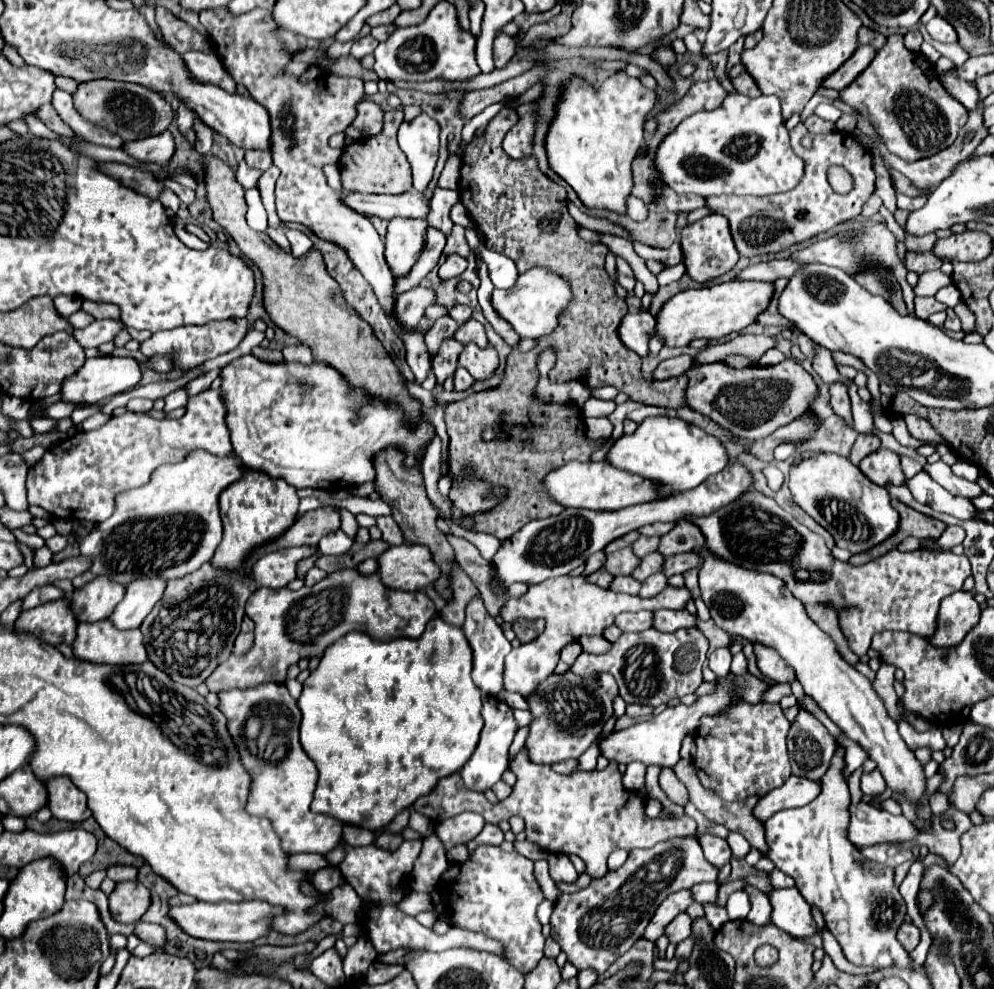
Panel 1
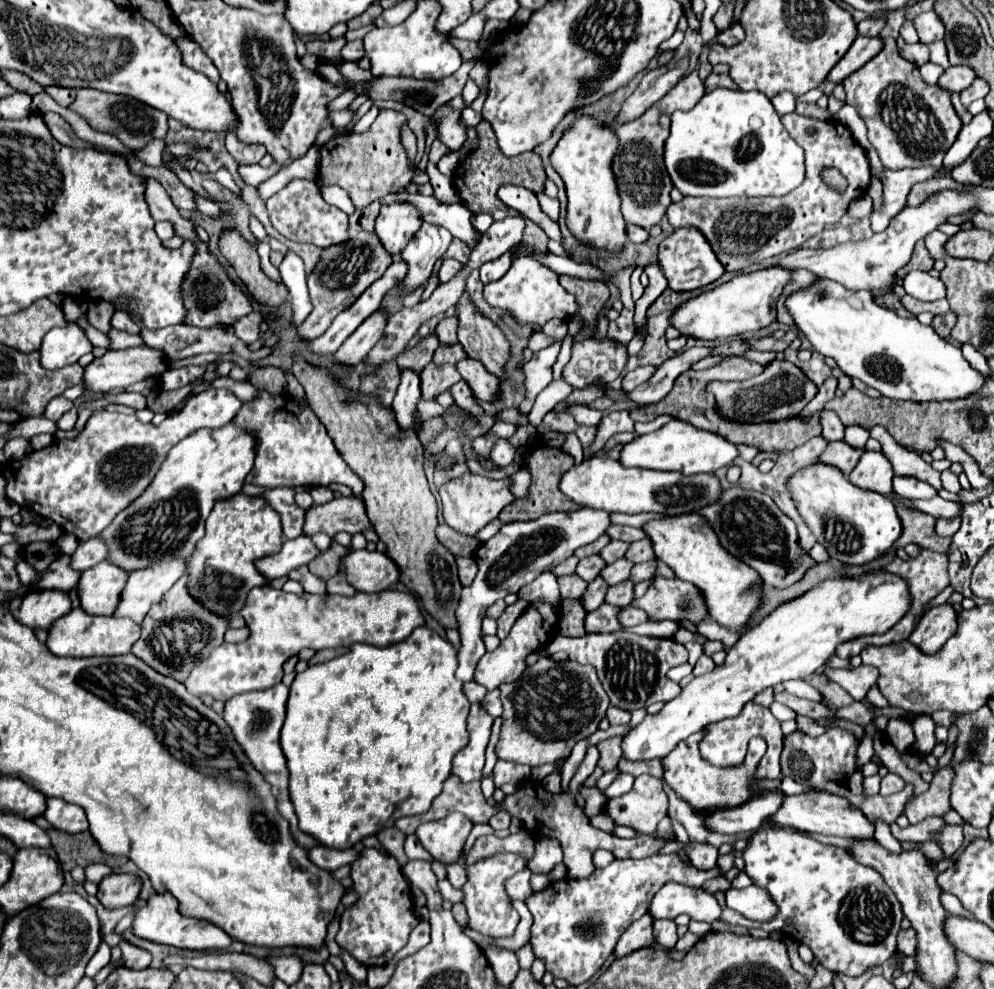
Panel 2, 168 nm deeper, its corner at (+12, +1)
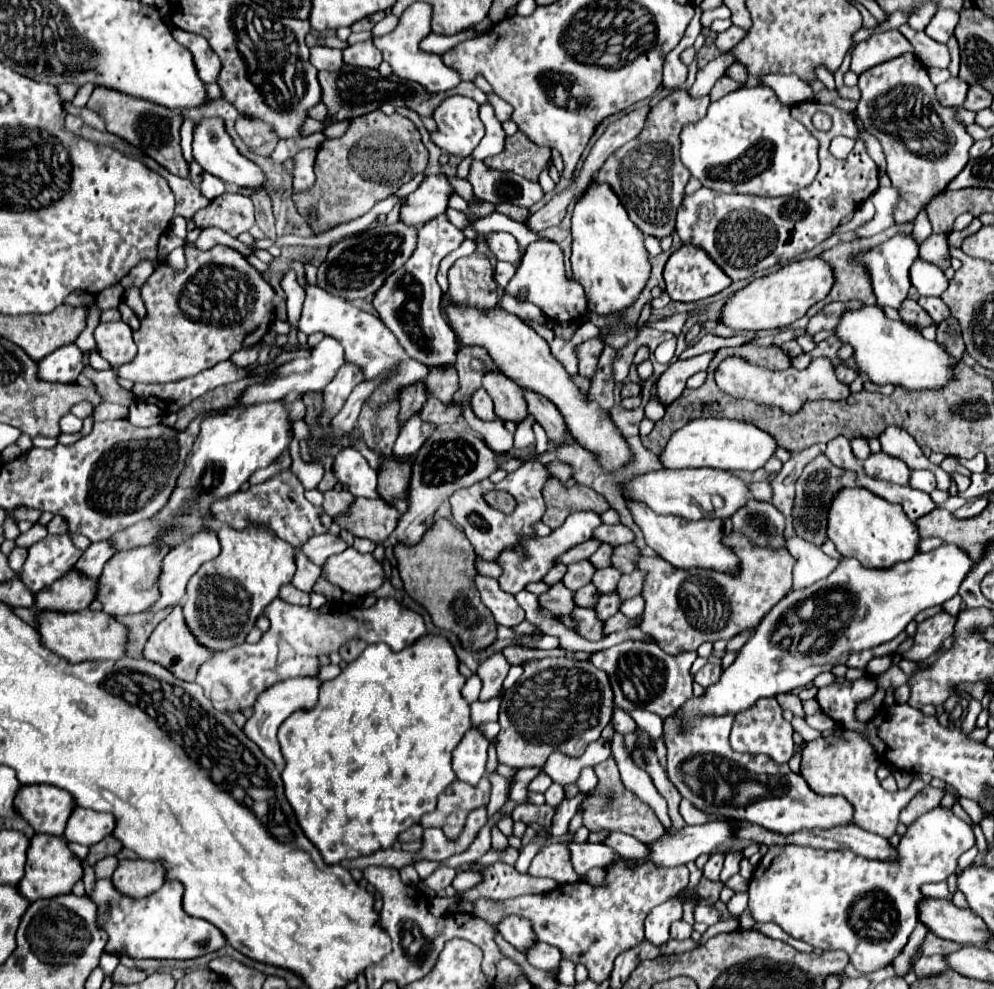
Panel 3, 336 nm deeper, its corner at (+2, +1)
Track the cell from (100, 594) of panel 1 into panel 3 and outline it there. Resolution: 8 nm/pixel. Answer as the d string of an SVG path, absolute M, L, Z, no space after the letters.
M156 543L156 547L152 545L142 545L142 547L134 547L130 551L120 551L116 553L104 567L102 575L100 575L100 589L98 589L98 601L104 605L104 611L108 615L128 615L128 613L140 613L146 611L152 603L156 603L158 599L158 575L162 571L162 559L166 557L166 553L170 551L168 545L164 543Z

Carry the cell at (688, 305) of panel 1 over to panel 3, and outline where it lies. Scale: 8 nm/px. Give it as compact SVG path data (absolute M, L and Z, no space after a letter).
M814 257L814 259L792 261L776 273L754 279L750 285L728 297L722 309L722 321L736 331L784 329L792 325L796 319L804 317L814 303L822 301L830 293L832 285L834 285L834 269L824 259Z

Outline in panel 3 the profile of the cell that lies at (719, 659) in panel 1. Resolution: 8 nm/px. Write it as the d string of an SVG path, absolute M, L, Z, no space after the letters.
M708 663L694 675L694 681L706 689L706 687L714 685L720 679L720 675L722 675L722 667L714 665L714 663Z

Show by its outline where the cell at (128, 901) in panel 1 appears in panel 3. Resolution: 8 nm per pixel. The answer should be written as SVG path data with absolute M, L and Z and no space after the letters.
M122 859L112 875L114 887L130 897L144 897L164 885L166 869L158 861Z

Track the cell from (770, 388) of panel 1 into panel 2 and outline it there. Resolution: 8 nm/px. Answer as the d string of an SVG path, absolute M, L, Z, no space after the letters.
M774 359L760 375L748 381L710 381L708 393L716 397L716 411L722 419L732 423L766 423L796 417L818 389L796 365Z

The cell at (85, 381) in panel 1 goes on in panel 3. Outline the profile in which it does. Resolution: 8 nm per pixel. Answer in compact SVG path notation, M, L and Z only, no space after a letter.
M186 243L186 271L178 273L174 269L156 269L140 291L148 313L136 331L138 355L118 371L120 377L130 379L132 383L170 383L198 375L214 367L214 363L230 359L232 353L260 343L274 319L274 289L244 255L222 245L210 251L198 251L192 243Z

